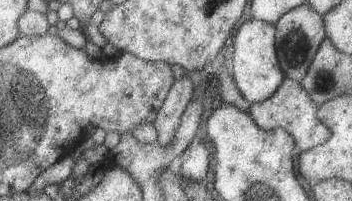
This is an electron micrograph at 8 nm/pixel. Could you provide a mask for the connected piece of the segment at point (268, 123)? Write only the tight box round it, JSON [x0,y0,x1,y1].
[248,77,330,151]

